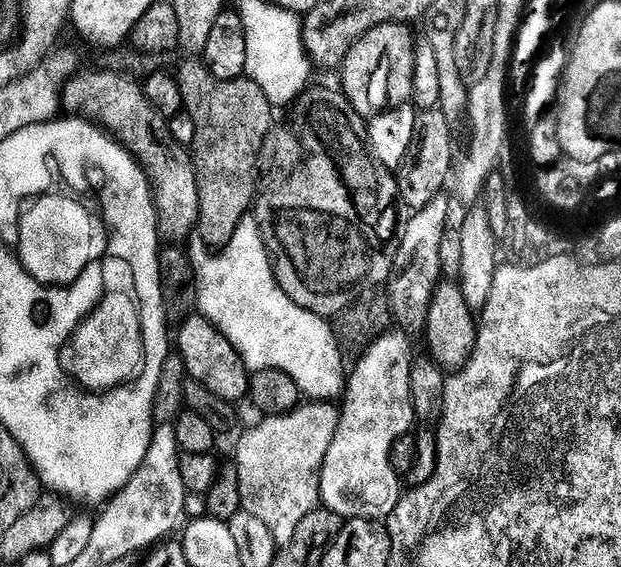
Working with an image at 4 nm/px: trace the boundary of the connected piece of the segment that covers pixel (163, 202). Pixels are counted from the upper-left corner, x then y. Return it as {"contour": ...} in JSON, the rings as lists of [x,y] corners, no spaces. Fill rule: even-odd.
{"contour":[[[82,72],[66,84],[63,90],[64,108],[104,129],[137,160],[149,181],[149,188],[153,190],[160,240],[169,241],[165,243],[181,243],[177,241],[185,241],[189,236],[192,238],[197,221],[201,218],[201,208],[195,200],[197,180],[190,150],[178,147],[168,140],[160,141],[153,134],[157,129],[159,114],[153,109],[136,80],[119,73],[98,72]]]}

